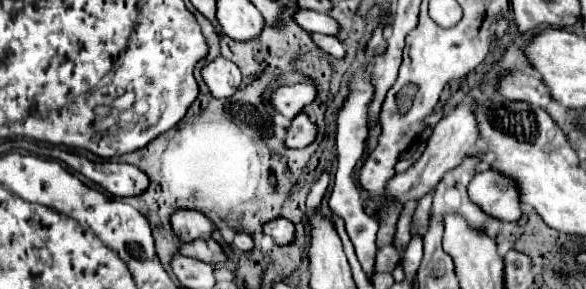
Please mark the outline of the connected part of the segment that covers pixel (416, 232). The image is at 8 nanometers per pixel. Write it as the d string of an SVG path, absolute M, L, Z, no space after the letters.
M431 194L423 196L423 200L417 204L417 210L413 214L413 224L411 224L411 236L423 238L429 230L429 218L431 218Z

